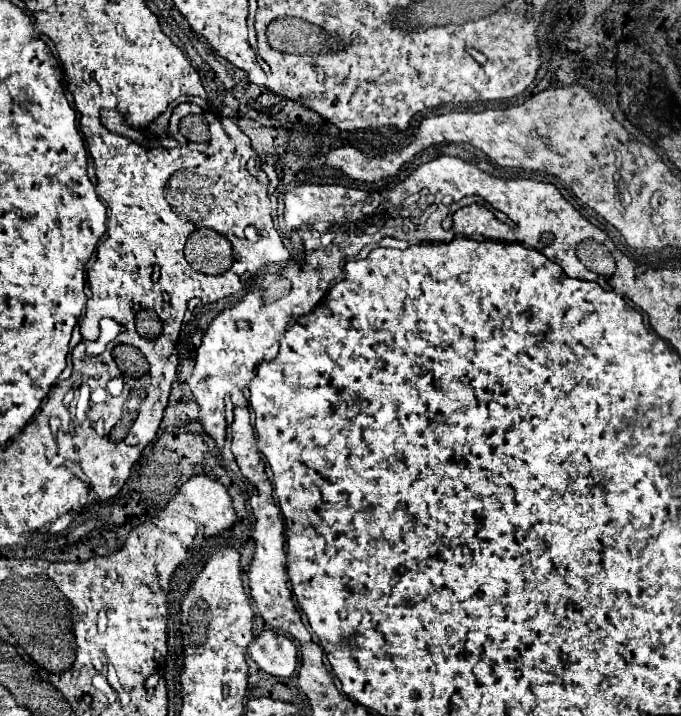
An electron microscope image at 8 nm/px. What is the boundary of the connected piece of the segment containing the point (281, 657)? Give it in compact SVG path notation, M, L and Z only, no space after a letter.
M264 630L248 648L252 660L268 674L290 678L298 666L298 652L290 638Z

